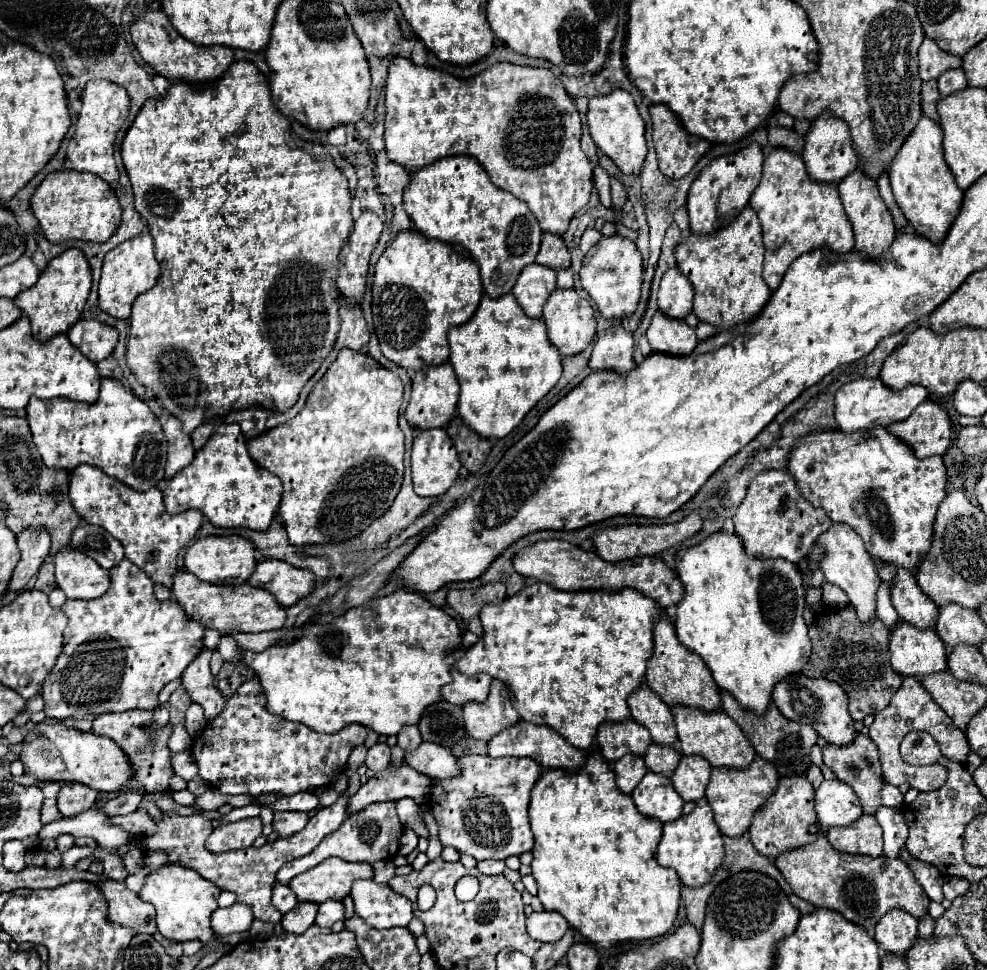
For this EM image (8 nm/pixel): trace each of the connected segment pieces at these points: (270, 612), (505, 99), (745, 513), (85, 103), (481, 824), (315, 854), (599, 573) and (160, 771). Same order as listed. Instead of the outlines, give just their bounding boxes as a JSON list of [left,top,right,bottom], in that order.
[[172,570,286,634],[384,56,594,236],[732,470,832,564],[66,80,130,184],[426,754,542,860],[276,802,404,884],[512,540,684,608],[92,710,174,796]]

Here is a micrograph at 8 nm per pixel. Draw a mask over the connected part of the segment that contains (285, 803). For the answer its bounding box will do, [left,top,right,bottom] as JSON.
[272,792,318,812]

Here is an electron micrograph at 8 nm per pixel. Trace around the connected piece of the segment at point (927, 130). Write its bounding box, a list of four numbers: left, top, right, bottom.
[888,116,964,242]

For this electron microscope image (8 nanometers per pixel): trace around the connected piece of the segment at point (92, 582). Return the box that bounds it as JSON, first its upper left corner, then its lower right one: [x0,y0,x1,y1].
[54,546,110,600]

